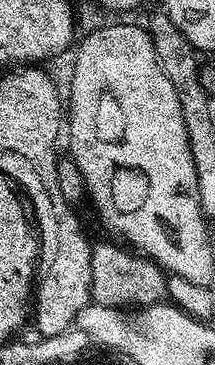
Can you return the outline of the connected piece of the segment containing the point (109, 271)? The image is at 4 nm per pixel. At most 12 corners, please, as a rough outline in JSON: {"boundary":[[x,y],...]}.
{"boundary":[[125,246],[92,251],[91,300],[102,307],[153,307],[167,274]]}

